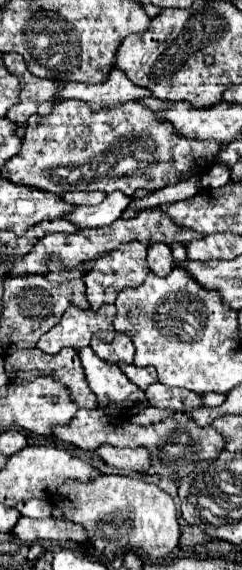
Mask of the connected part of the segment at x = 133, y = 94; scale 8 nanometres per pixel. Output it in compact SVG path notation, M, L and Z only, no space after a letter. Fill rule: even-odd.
M113 69L109 79L103 83L65 83L59 93L59 99L83 99L95 111L101 107L113 107L127 101L137 101L153 97L153 93L145 87L137 87L127 79L121 69Z

